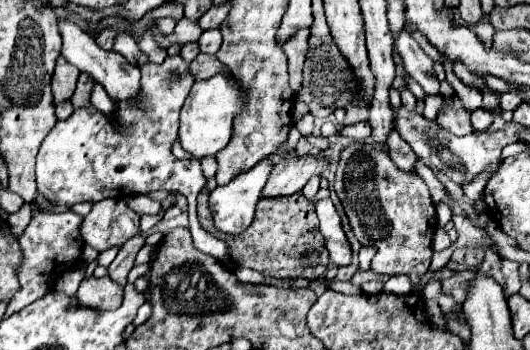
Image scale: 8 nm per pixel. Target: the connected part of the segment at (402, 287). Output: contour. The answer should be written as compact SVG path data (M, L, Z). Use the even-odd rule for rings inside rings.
M405 275L393 276L384 283L383 291L396 295L406 295L411 292L412 284Z

